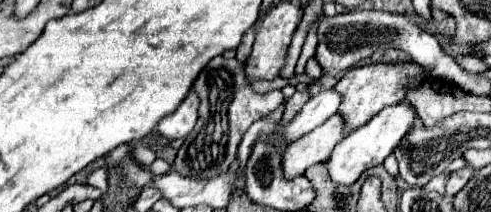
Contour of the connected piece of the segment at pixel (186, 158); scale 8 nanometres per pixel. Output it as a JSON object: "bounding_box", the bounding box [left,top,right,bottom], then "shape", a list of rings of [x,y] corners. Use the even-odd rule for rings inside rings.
{"bounding_box":[172,57,284,179],"shape":[[[216,57],[208,63],[208,67],[204,67],[204,71],[194,81],[194,91],[200,97],[200,117],[172,163],[172,171],[192,179],[210,179],[226,173],[236,161],[238,145],[248,127],[254,121],[268,117],[284,103],[280,91],[270,91],[266,95],[254,93],[244,77],[244,65],[236,59],[226,61],[224,57]]]}

